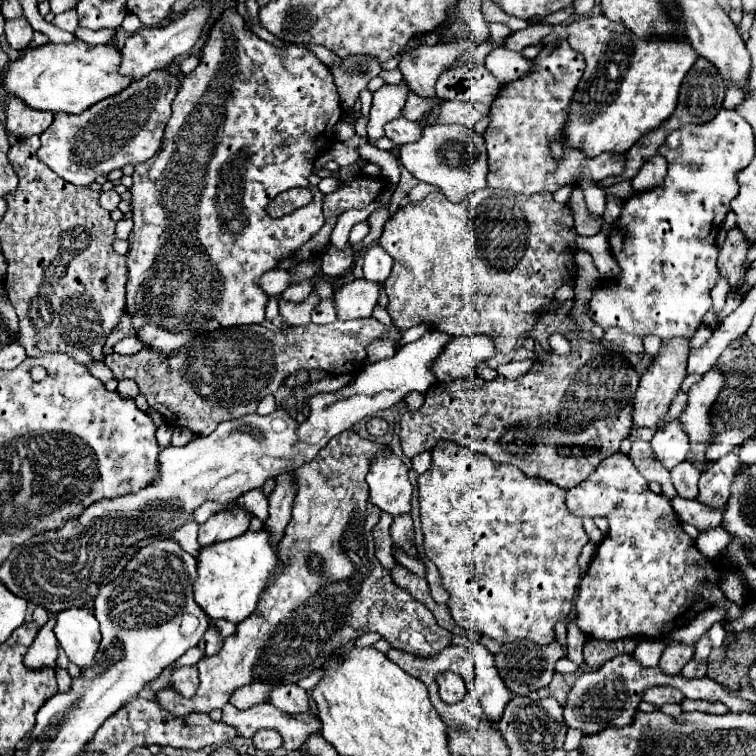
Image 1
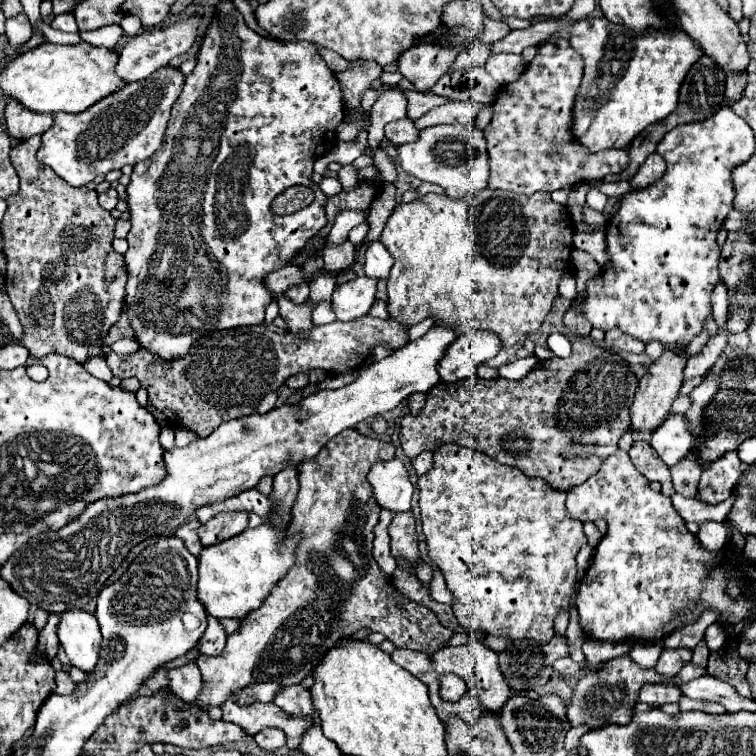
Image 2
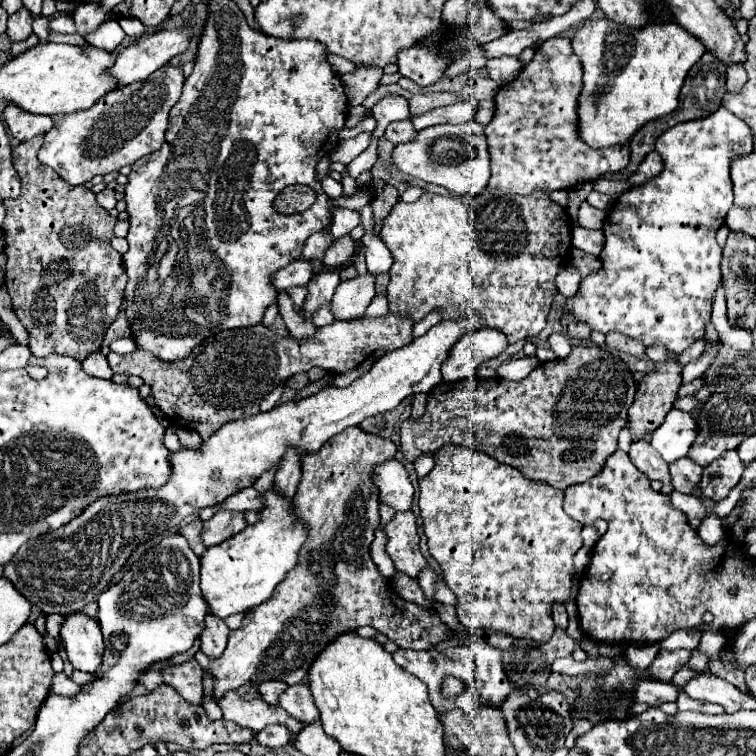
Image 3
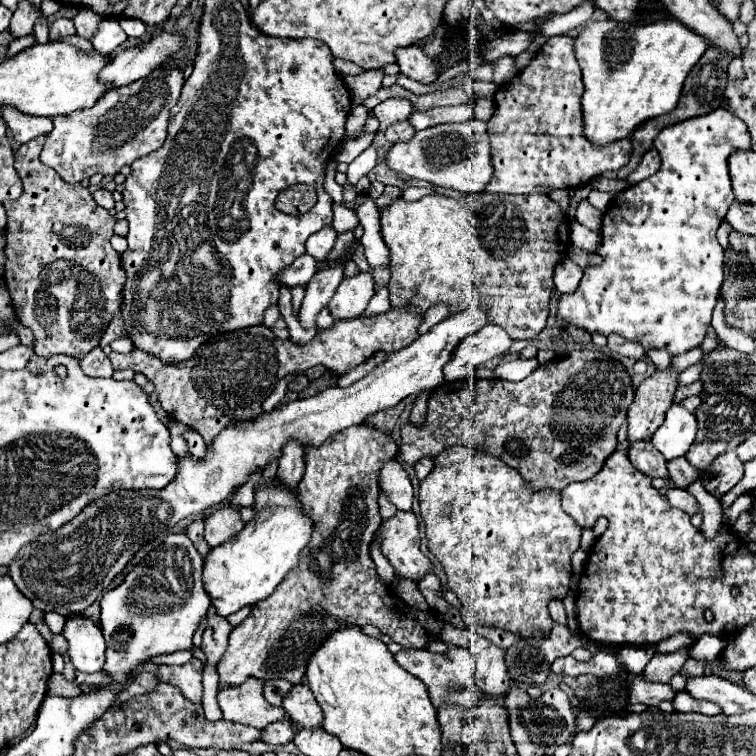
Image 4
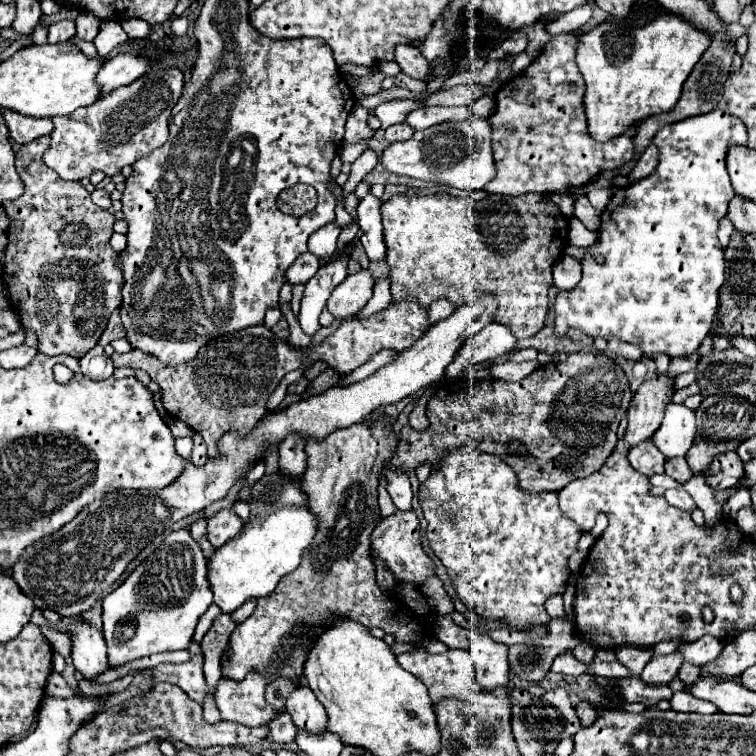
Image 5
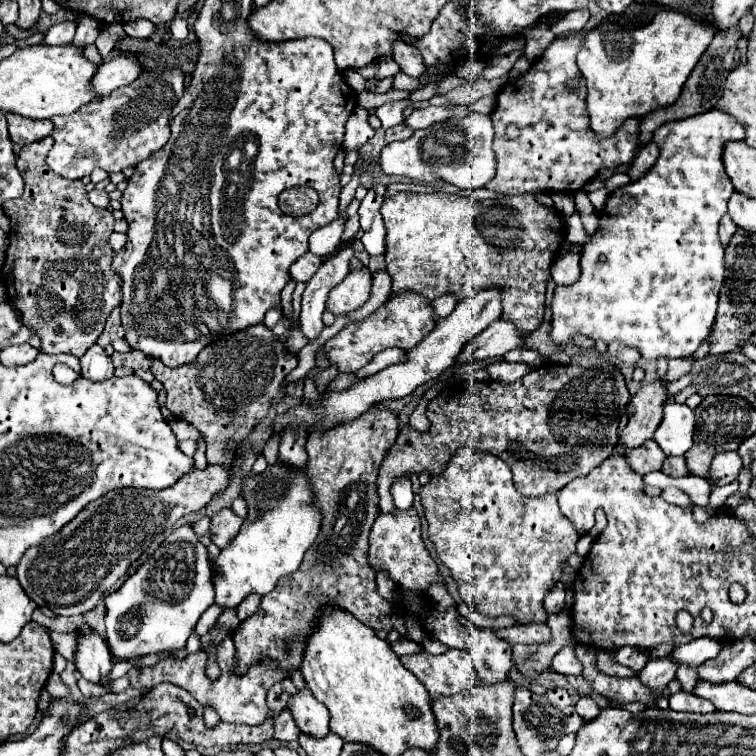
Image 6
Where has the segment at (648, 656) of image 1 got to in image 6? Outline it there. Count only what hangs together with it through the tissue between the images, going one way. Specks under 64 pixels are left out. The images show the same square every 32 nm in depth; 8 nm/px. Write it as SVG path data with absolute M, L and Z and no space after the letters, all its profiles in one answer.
M620 648L618 652L614 652L614 660L618 664L624 664L624 666L632 666L640 672L640 668L646 664L648 660L648 652L640 652L638 648Z

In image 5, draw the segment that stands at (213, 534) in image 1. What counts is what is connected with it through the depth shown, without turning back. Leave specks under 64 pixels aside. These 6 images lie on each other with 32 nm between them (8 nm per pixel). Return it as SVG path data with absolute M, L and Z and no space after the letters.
M224 508L216 512L212 518L208 518L208 540L216 548L220 548L228 540L232 540L232 536L236 536L240 528L242 528L242 520L232 512L232 508Z

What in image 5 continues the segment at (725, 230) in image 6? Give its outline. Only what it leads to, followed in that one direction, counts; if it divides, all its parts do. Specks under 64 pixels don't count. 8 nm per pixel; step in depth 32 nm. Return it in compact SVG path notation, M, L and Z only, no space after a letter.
M724 216L722 220L720 220L720 228L718 228L718 238L720 238L720 244L726 248L728 246L728 240L730 240L730 236L732 236L732 232L734 232L736 228L732 228L732 222L728 220L728 216Z

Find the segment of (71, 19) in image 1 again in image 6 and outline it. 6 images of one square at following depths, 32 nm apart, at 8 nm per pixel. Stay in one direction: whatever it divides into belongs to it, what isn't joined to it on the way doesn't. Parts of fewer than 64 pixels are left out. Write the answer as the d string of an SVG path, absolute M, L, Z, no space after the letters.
M76 22L54 24L54 26L44 34L44 44L48 44L48 46L66 46L66 44L72 44L74 32L76 32Z

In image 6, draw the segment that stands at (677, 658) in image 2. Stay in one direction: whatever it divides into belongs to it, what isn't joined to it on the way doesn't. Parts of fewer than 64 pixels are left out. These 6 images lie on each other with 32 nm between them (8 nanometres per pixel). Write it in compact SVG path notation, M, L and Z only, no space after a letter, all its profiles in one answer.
M660 658L660 660L650 660L644 670L638 674L642 684L648 684L654 692L660 692L660 688L666 688L670 680L674 680L676 666L672 664L670 658Z

